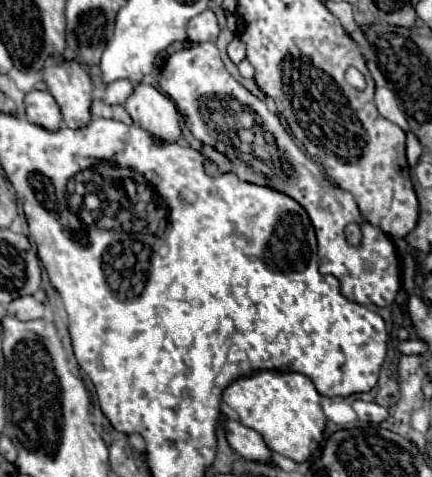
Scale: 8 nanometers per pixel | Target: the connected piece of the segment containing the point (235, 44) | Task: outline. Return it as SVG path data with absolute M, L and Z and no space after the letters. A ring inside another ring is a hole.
M239 35L233 37L233 41L231 41L229 47L227 47L227 53L229 53L229 57L231 57L231 61L233 61L235 65L239 65L239 61L245 59L245 43L241 41Z

